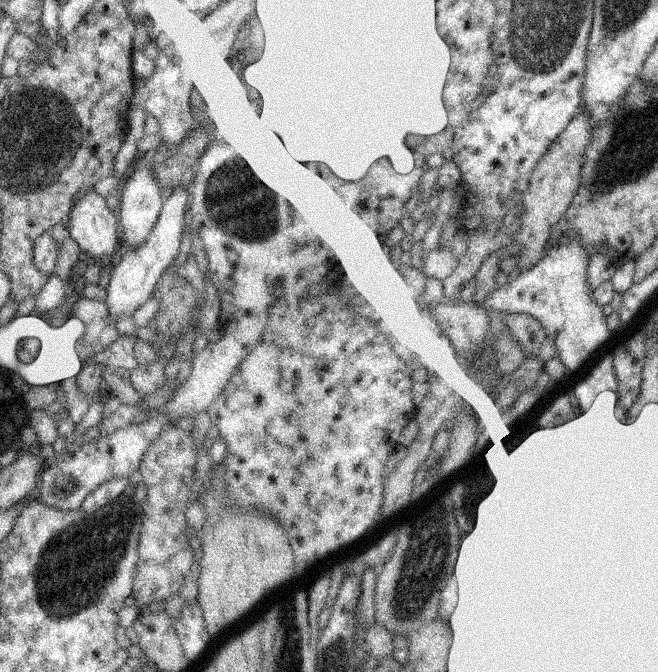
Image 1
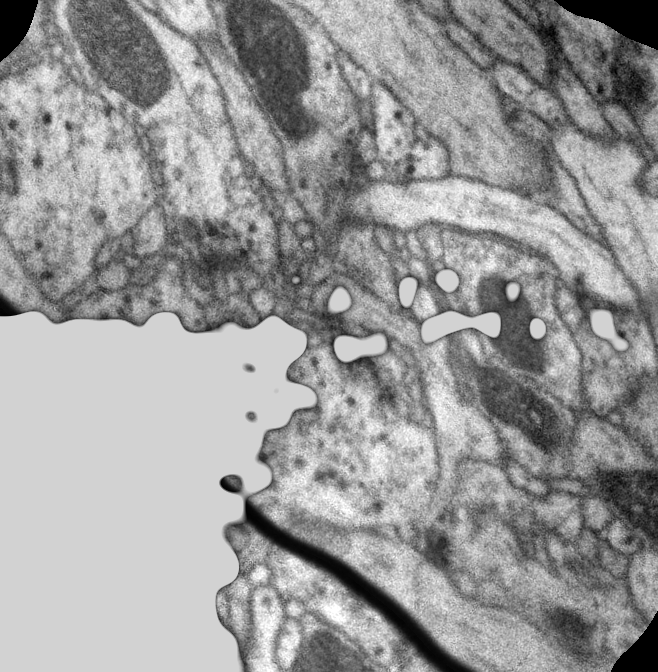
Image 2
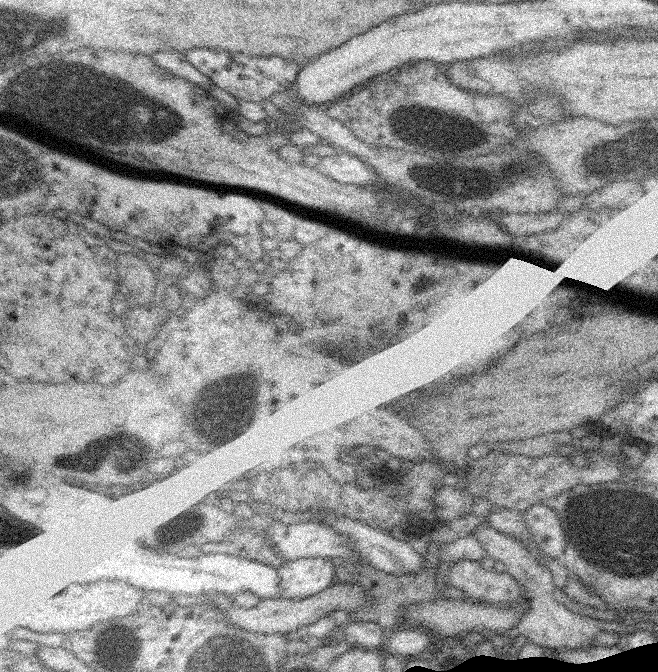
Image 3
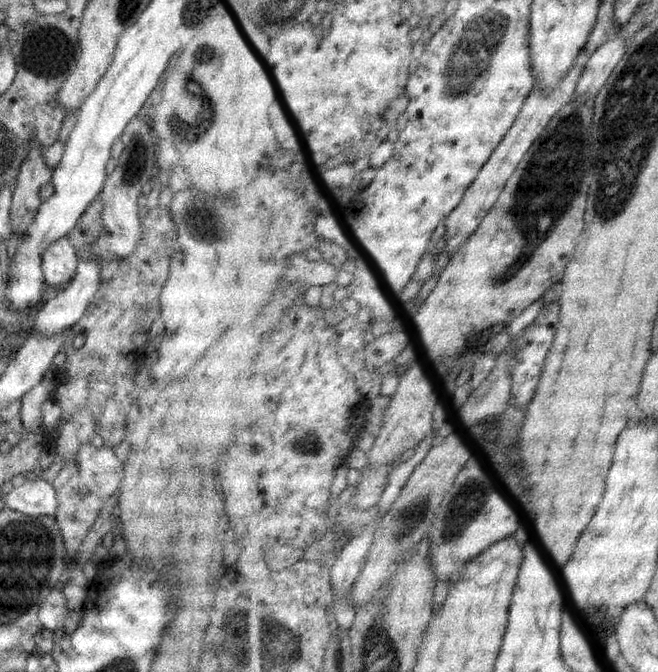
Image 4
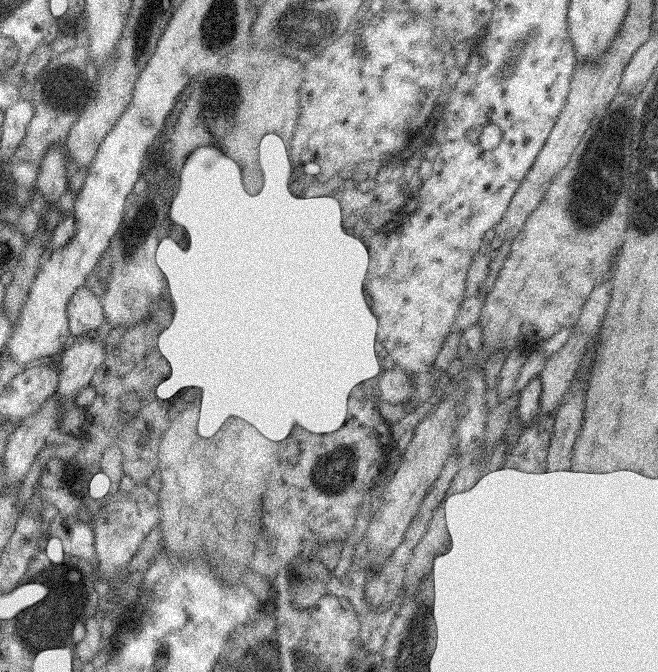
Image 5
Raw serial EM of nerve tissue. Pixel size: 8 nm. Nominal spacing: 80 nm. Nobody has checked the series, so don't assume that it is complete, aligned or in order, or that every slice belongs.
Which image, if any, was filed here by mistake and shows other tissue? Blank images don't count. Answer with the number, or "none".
none

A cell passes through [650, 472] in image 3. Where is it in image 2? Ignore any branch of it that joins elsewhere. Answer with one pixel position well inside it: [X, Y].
[424, 671]

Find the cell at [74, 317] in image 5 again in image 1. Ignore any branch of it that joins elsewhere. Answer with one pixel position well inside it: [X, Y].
[92, 226]

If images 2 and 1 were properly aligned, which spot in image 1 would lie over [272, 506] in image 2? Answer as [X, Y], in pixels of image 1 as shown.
[243, 407]

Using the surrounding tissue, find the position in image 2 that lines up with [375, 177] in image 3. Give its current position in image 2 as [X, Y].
[429, 310]

